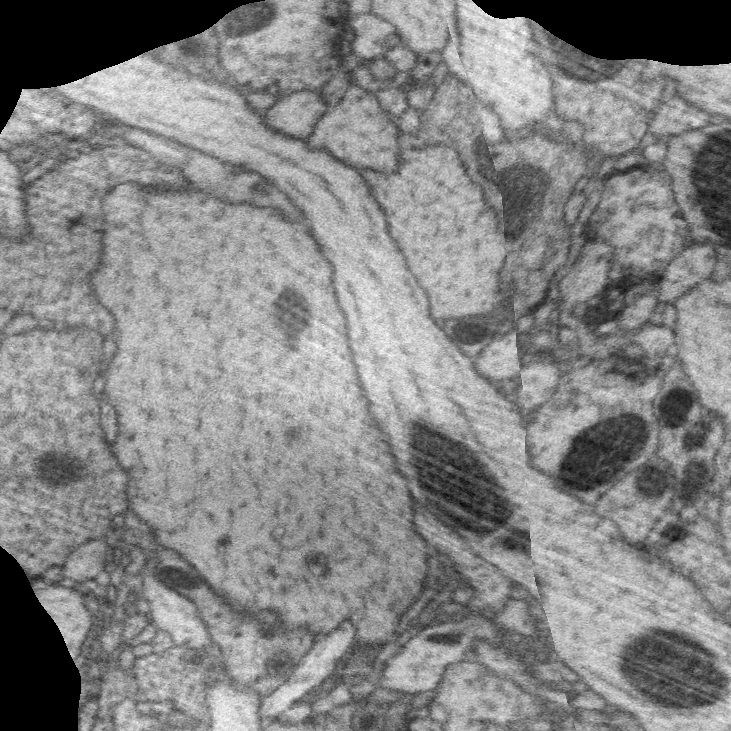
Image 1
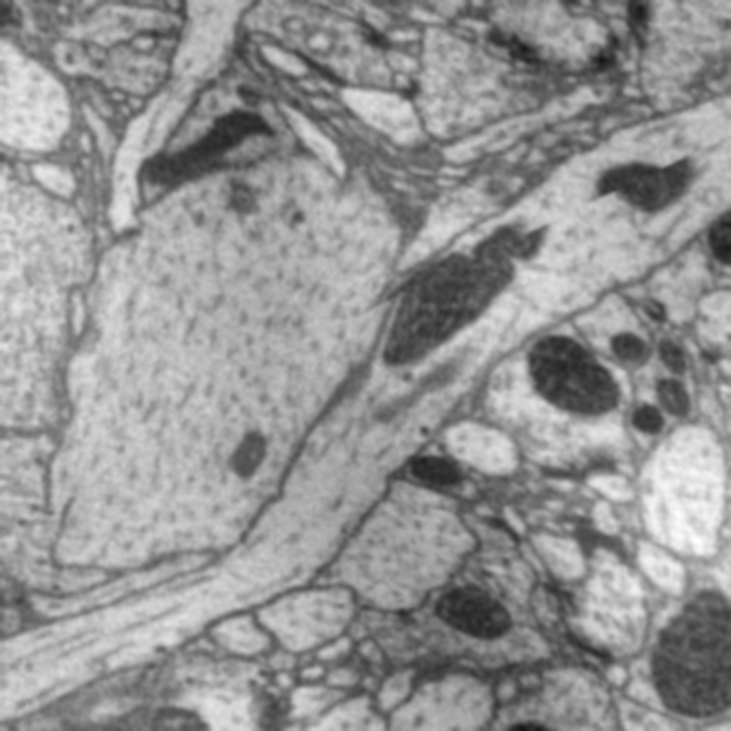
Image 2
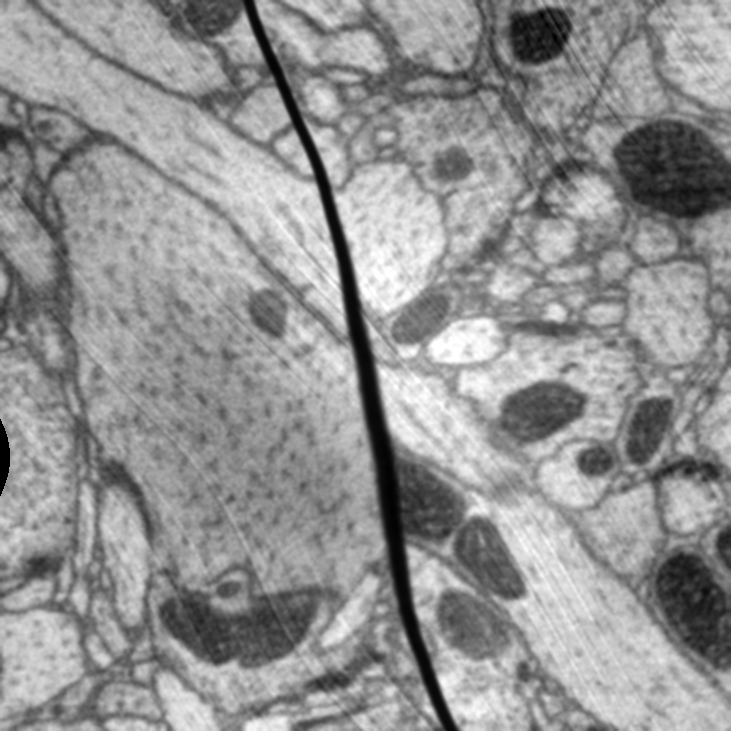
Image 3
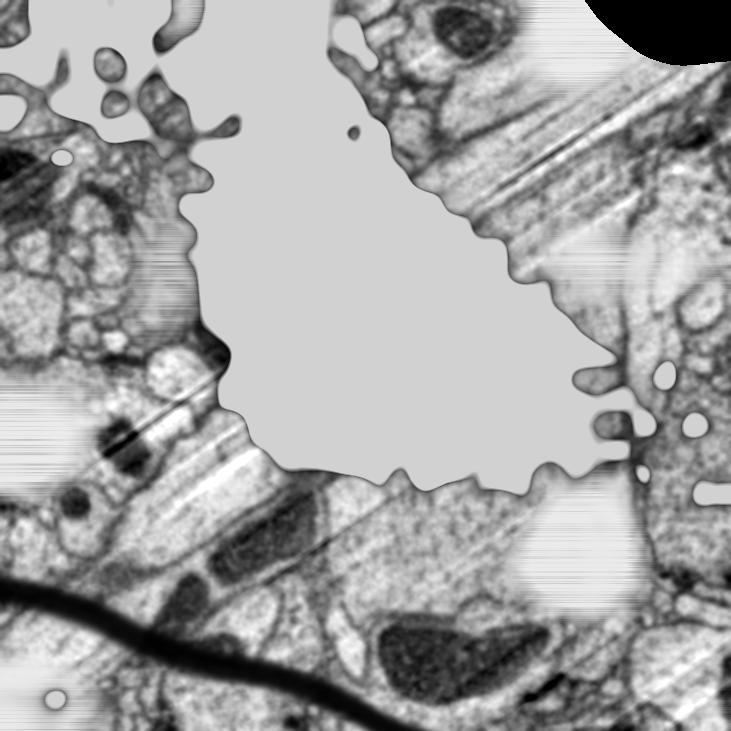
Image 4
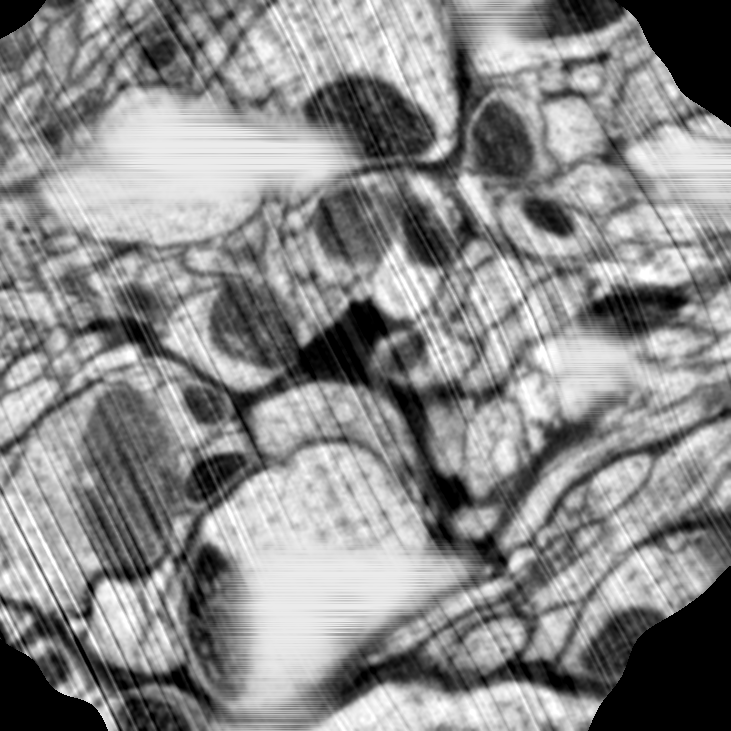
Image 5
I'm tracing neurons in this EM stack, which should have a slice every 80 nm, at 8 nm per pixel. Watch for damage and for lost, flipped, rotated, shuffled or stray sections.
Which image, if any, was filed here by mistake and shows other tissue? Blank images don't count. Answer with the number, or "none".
5

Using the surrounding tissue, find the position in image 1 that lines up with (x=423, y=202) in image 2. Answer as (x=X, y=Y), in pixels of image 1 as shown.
(x=441, y=590)

